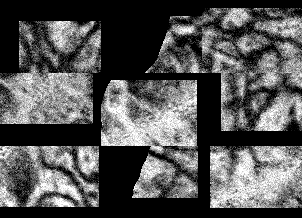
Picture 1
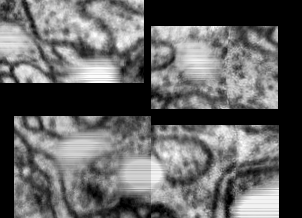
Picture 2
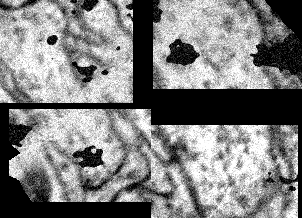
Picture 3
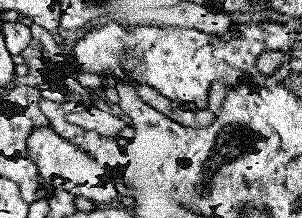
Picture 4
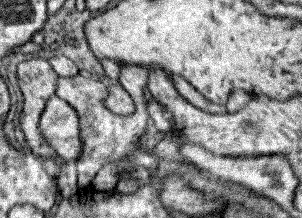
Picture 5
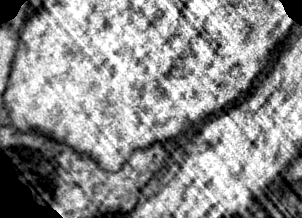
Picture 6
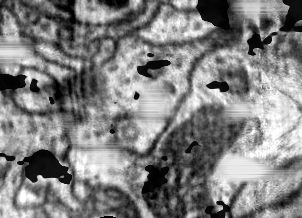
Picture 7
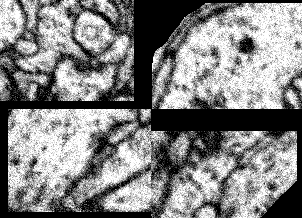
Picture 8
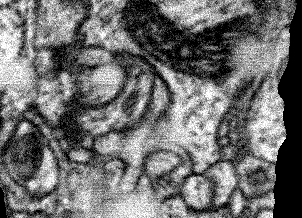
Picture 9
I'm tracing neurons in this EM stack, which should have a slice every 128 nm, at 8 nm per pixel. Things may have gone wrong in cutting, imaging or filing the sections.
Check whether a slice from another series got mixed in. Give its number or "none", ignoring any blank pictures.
6

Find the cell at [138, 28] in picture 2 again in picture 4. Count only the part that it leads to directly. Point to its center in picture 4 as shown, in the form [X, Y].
[80, 5]

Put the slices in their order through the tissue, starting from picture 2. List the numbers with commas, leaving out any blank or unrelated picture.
2, 1, 7, 9, 4, 5, 8, 3

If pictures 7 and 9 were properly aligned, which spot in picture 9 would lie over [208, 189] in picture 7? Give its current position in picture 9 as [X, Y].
[208, 27]

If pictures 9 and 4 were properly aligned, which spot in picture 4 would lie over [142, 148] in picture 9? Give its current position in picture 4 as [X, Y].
[122, 121]

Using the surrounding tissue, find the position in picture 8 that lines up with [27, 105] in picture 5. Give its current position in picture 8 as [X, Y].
[99, 6]

